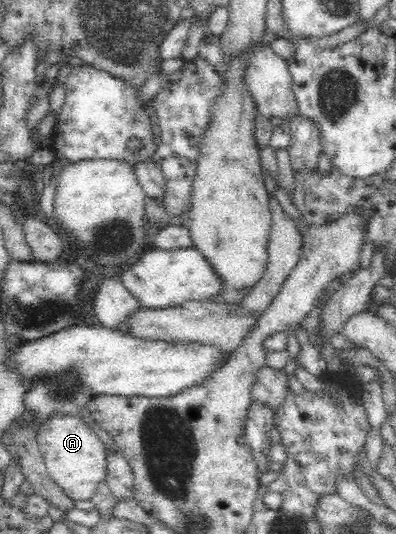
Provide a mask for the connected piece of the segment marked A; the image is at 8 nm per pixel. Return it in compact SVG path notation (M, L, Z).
M51 414L37 428L35 441L39 447L39 453L43 455L49 476L65 491L69 498L89 500L94 495L97 485L106 478L105 446L98 435L76 414Z

